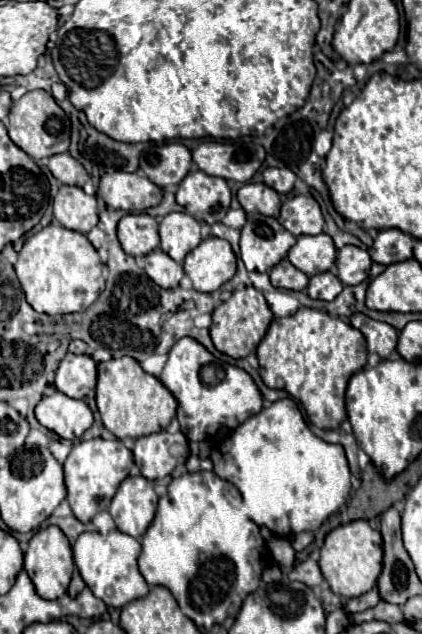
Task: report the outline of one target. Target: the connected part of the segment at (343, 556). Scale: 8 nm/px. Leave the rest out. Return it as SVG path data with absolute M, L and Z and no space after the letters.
M363 519L351 521L347 525L333 529L325 537L319 567L323 571L325 581L331 585L333 593L337 593L345 599L351 599L351 597L359 597L359 595L371 591L377 585L381 565L383 565L381 533L371 529L371 525L367 521L363 521Z

